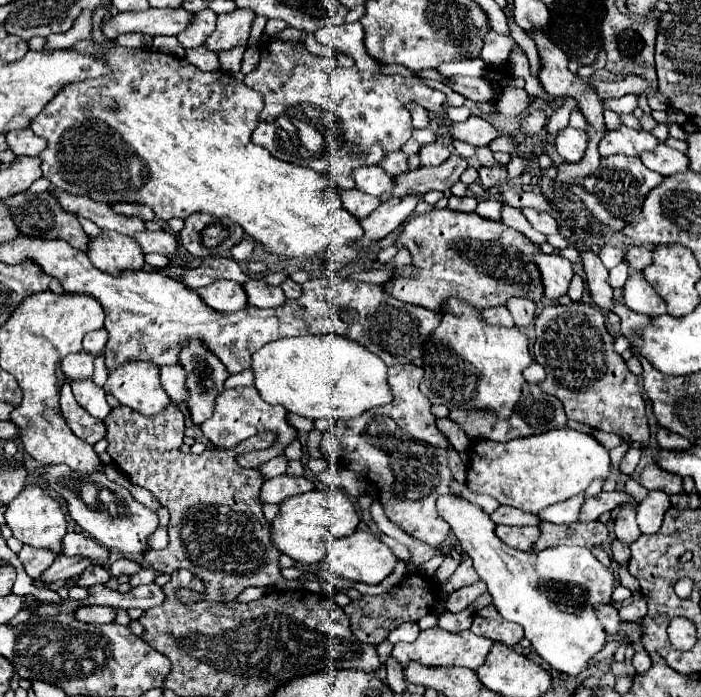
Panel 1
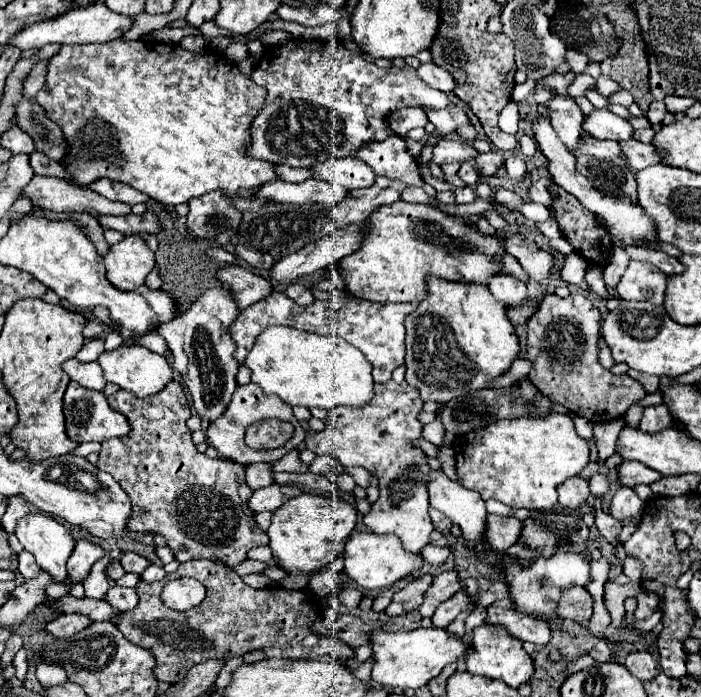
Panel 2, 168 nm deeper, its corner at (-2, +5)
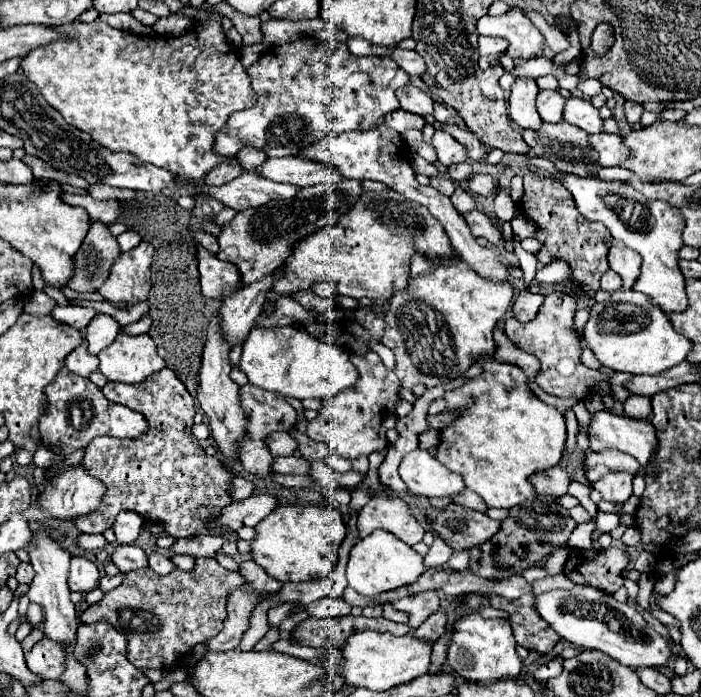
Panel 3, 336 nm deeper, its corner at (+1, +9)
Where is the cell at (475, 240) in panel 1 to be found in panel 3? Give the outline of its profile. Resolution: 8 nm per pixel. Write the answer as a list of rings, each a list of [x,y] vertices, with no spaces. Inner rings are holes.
[[[393,190],[363,192],[361,200],[341,216],[341,224],[333,224],[333,228],[325,226],[297,240],[271,292],[291,296],[309,290],[317,282],[329,282],[341,296],[387,300],[407,286],[409,260],[415,252],[423,252],[429,258],[449,258],[453,248],[441,222],[433,218],[425,206],[409,202]]]

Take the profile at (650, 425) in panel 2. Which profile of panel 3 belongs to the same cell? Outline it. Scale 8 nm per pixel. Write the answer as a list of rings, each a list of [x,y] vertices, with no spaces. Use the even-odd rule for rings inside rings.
[[[633,394],[623,402],[623,410],[631,418],[649,418],[651,416],[651,398]]]

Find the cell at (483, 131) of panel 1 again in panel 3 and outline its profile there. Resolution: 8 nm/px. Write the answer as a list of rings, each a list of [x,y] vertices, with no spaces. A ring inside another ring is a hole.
[[[409,82],[405,88],[399,88],[397,98],[405,112],[413,112],[419,116],[433,114],[433,98],[423,90],[419,90],[413,82]]]

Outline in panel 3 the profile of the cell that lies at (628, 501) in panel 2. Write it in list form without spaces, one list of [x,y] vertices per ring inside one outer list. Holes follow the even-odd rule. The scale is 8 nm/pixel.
[[[609,472],[609,476],[597,480],[593,488],[599,490],[605,500],[623,504],[631,496],[631,480],[633,476],[627,472]]]

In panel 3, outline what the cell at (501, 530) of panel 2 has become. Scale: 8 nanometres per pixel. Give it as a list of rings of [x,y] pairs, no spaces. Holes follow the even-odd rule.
[[[447,504],[445,508],[427,508],[427,522],[431,530],[453,550],[469,550],[483,544],[497,534],[501,522],[491,520],[487,514],[469,510],[461,504]]]

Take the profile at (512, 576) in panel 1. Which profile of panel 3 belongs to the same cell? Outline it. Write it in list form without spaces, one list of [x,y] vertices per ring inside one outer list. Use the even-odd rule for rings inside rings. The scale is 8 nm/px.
[[[421,448],[401,460],[399,476],[413,494],[421,496],[453,496],[465,488],[461,476],[449,472],[435,456]]]

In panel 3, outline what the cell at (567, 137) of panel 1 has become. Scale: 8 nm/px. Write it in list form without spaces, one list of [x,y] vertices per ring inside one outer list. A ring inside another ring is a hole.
[[[539,90],[537,94],[537,112],[543,122],[559,122],[563,118],[565,98],[555,90]]]

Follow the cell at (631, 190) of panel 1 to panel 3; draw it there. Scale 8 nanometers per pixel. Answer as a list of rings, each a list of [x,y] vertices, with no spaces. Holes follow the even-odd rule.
[[[561,120],[557,124],[543,122],[541,128],[537,128],[537,130],[523,130],[523,140],[531,148],[533,156],[549,158],[557,170],[585,176],[597,168],[597,152],[587,144],[587,134],[581,128],[577,128],[565,120]]]

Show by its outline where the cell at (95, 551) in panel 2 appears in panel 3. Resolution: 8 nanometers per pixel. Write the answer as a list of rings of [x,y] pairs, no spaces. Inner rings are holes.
[[[71,558],[71,572],[69,572],[69,590],[71,592],[89,592],[97,586],[99,570],[87,558]]]

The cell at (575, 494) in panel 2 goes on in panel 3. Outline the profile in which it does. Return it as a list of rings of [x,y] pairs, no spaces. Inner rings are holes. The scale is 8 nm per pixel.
[[[559,466],[547,468],[547,472],[535,472],[533,476],[529,476],[529,482],[533,484],[537,494],[549,494],[557,498],[567,494],[567,488],[571,484],[569,474]]]

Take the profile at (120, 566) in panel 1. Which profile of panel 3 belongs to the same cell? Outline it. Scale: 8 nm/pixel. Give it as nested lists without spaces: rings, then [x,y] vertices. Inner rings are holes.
[[[119,544],[115,546],[113,550],[113,564],[123,572],[131,572],[131,570],[139,570],[139,568],[145,568],[147,566],[147,556],[141,548],[133,546],[133,544]]]

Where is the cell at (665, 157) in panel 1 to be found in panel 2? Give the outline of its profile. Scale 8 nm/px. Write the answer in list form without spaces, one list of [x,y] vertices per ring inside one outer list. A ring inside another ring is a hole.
[[[628,140],[628,142],[620,142],[620,146],[622,146],[622,152],[628,158],[628,164],[634,170],[644,170],[644,168],[664,160],[664,152],[656,152],[656,146],[652,146],[652,144]]]

